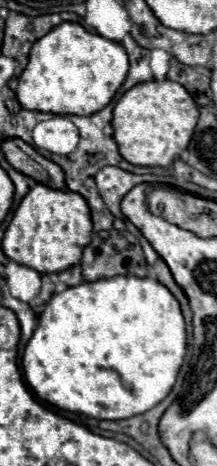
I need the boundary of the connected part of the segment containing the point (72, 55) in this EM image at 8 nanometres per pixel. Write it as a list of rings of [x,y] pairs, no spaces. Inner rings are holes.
[[[62,22],[34,42],[28,66],[18,78],[16,96],[26,110],[90,116],[110,104],[128,74],[128,66],[128,54],[120,42],[100,38],[78,22]]]

